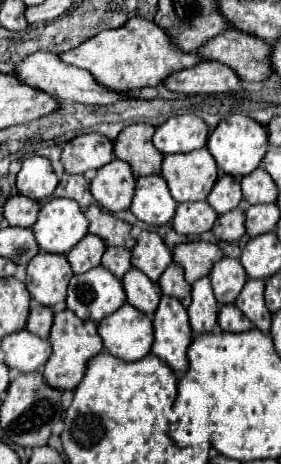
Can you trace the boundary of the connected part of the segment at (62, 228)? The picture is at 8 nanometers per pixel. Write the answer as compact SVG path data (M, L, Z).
M49 199L41 203L33 233L45 253L65 255L87 235L89 221L71 199Z

